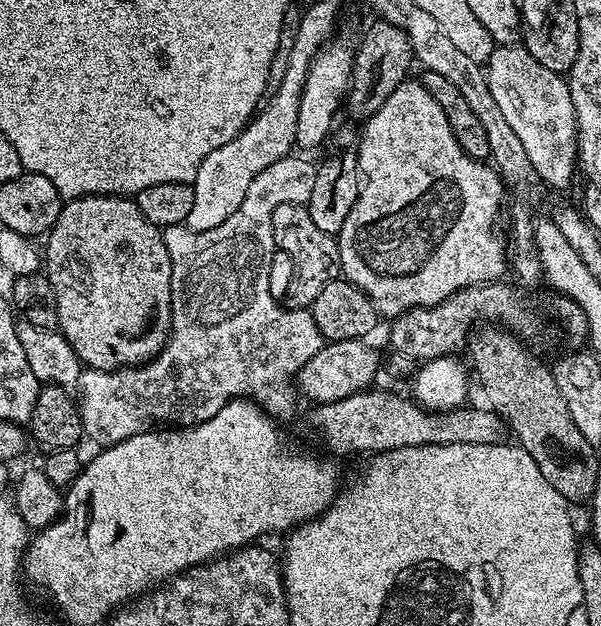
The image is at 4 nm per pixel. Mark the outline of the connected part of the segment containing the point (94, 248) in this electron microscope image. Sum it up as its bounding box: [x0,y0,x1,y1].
[42,196,174,372]

